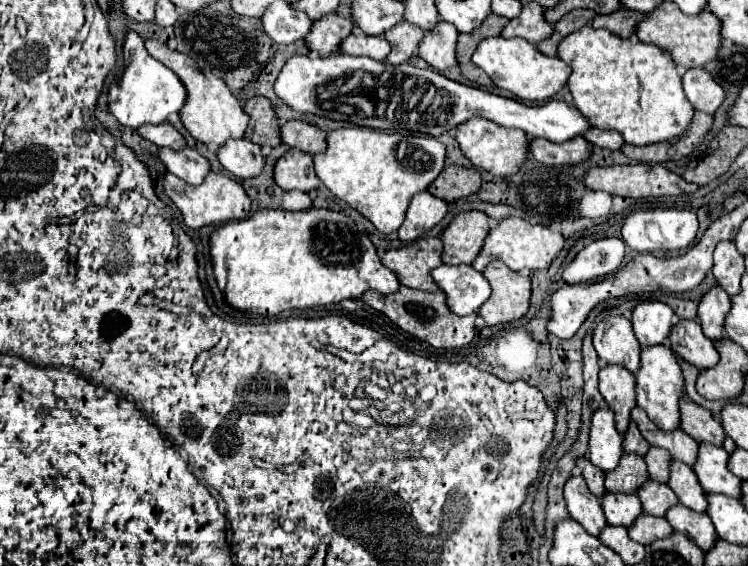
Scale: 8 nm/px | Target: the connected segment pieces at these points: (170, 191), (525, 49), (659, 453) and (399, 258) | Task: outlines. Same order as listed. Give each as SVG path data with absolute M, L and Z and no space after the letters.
M166 173L164 175L164 193L178 207L178 211L184 217L184 223L190 229L200 229L204 225L220 225L220 223L244 219L250 213L250 199L244 187L236 183L234 179L220 175L220 173L208 173L208 177L204 177L204 183L198 187L192 187L186 181L180 181L176 175Z
M488 37L478 43L472 55L472 61L492 79L496 87L514 93L522 101L542 103L552 95L556 95L566 85L566 79L570 77L570 67L564 61L560 61L558 57L542 55L532 43L520 37L514 37L514 39Z
M650 447L650 451L644 455L648 475L652 481L658 483L668 483L668 463L670 463L670 453L662 447Z
M420 237L400 249L388 249L380 261L396 273L400 285L420 291L438 291L430 269L442 263L440 255L442 241L438 237Z

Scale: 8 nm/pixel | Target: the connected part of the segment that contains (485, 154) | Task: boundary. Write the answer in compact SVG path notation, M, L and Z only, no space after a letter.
M474 117L474 119L464 121L456 129L456 141L458 141L462 153L466 155L466 159L470 159L470 163L476 169L490 171L496 177L514 175L516 169L526 161L526 153L528 153L528 139L526 139L524 131L500 127L500 125L496 125L488 119L482 119L482 117Z

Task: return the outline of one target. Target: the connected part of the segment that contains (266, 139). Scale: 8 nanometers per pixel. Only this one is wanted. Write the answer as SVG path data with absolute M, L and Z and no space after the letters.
M252 97L244 101L244 111L250 117L248 129L244 133L244 137L256 145L270 145L270 147L278 147L280 141L280 127L278 127L278 119L272 111L270 101L264 101L264 97Z

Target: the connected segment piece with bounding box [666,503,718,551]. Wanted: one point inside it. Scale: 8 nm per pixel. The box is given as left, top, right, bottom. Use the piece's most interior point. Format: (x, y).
(696, 526)

